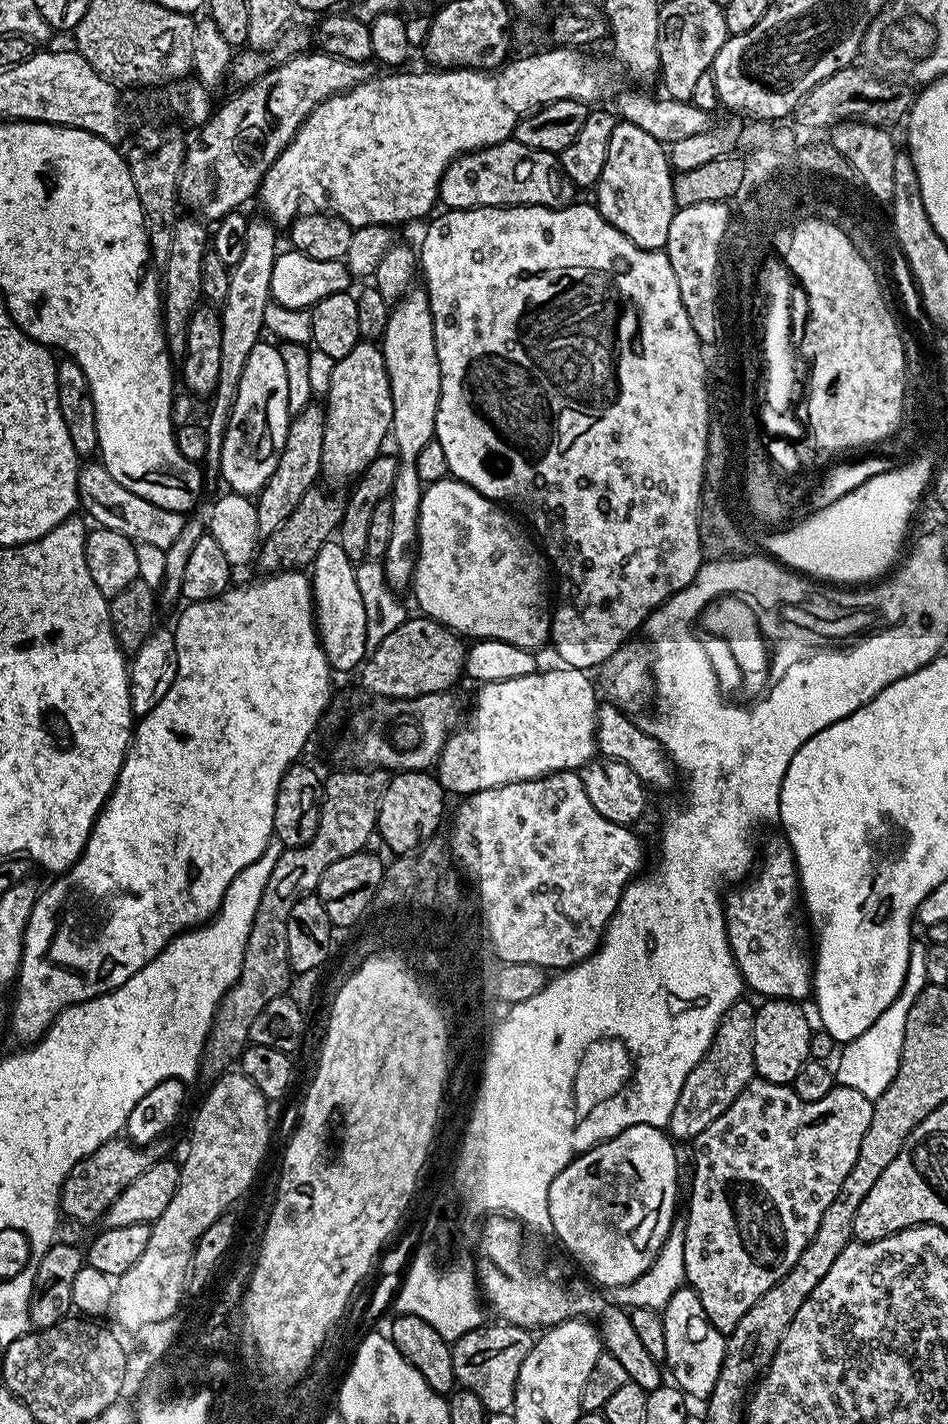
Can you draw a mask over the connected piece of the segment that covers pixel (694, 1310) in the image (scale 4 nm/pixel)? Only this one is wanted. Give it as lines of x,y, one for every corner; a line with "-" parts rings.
683,1286
677,1290
670,1298
669,1302
662,1309
664,1317
664,1329
666,1330
666,1368
672,1371
671,1379
674,1381
675,1387
684,1393
685,1397
691,1398
693,1401
707,1401
714,1390
714,1382
718,1382
718,1374
722,1370
722,1362
724,1355
728,1353
725,1333
720,1332
706,1318
706,1314
702,1310
702,1302
698,1298
698,1294
693,1288

